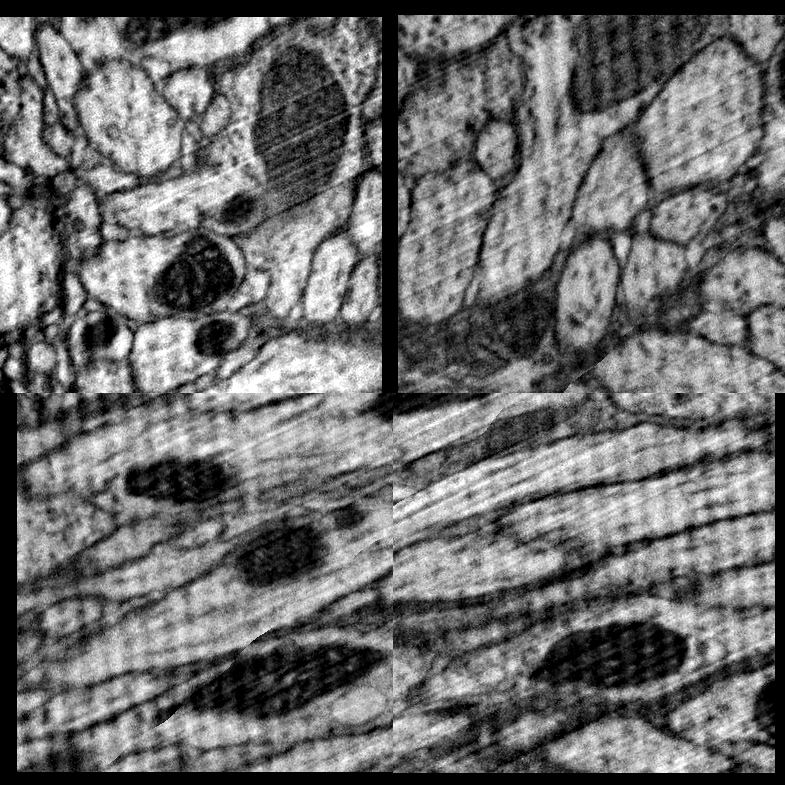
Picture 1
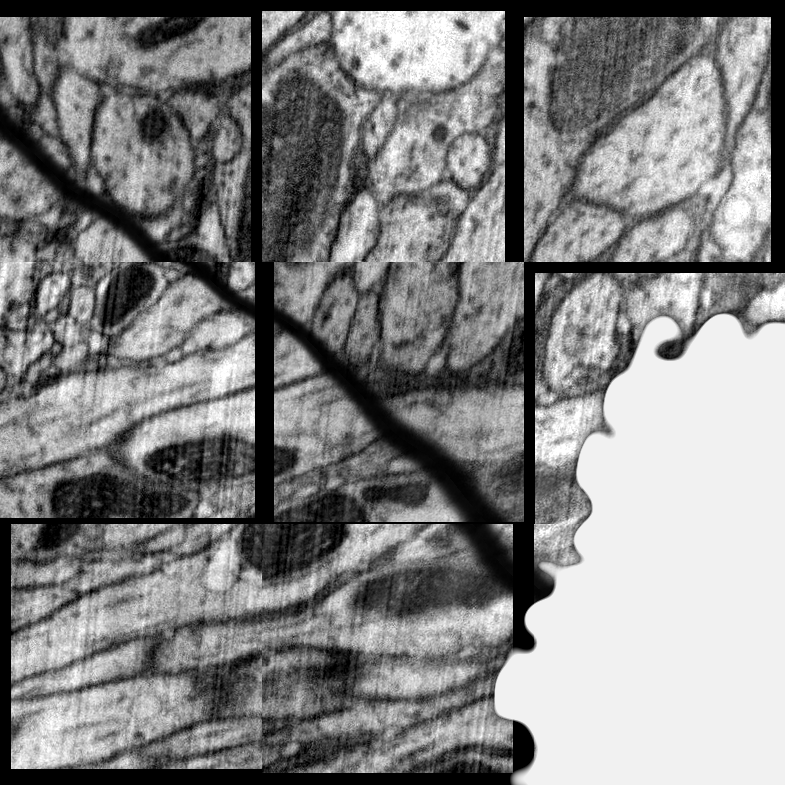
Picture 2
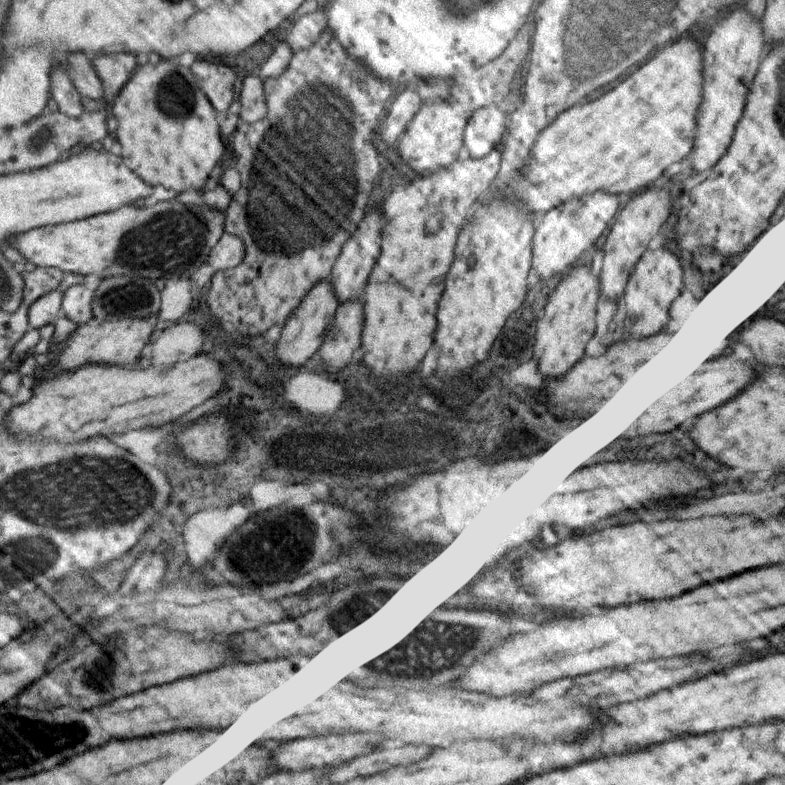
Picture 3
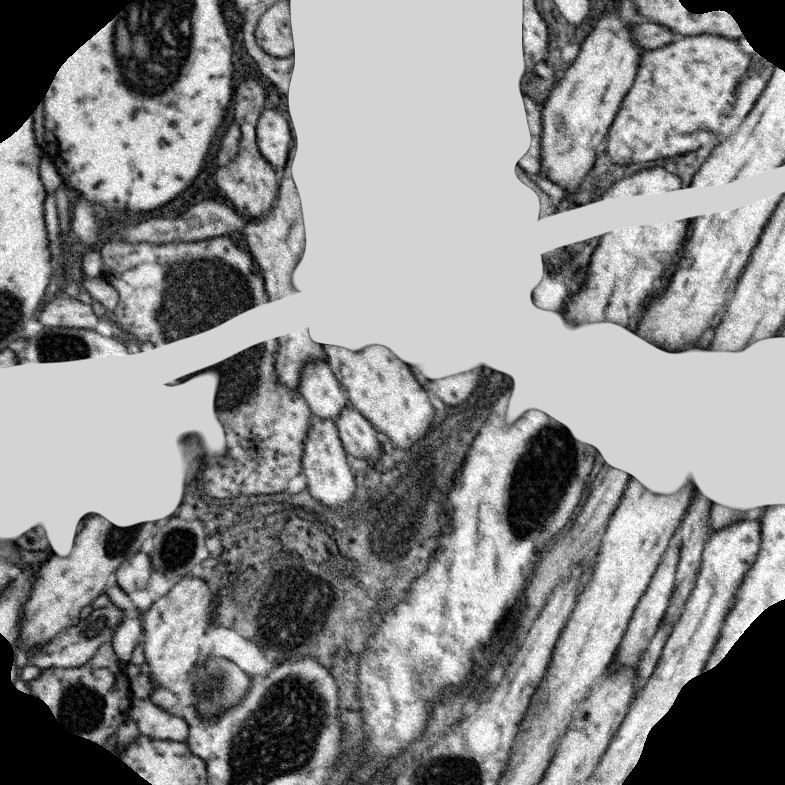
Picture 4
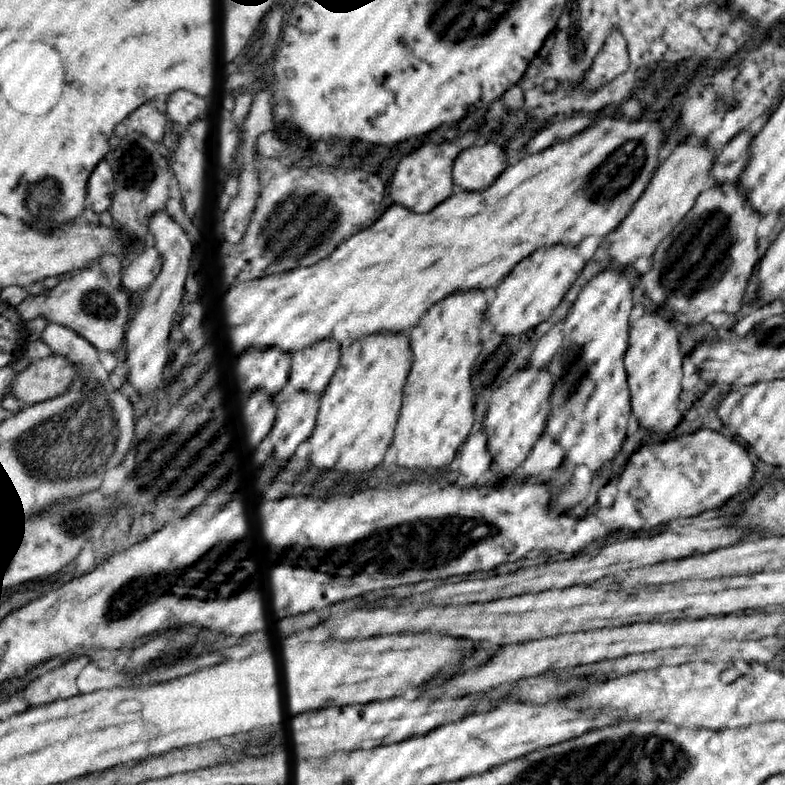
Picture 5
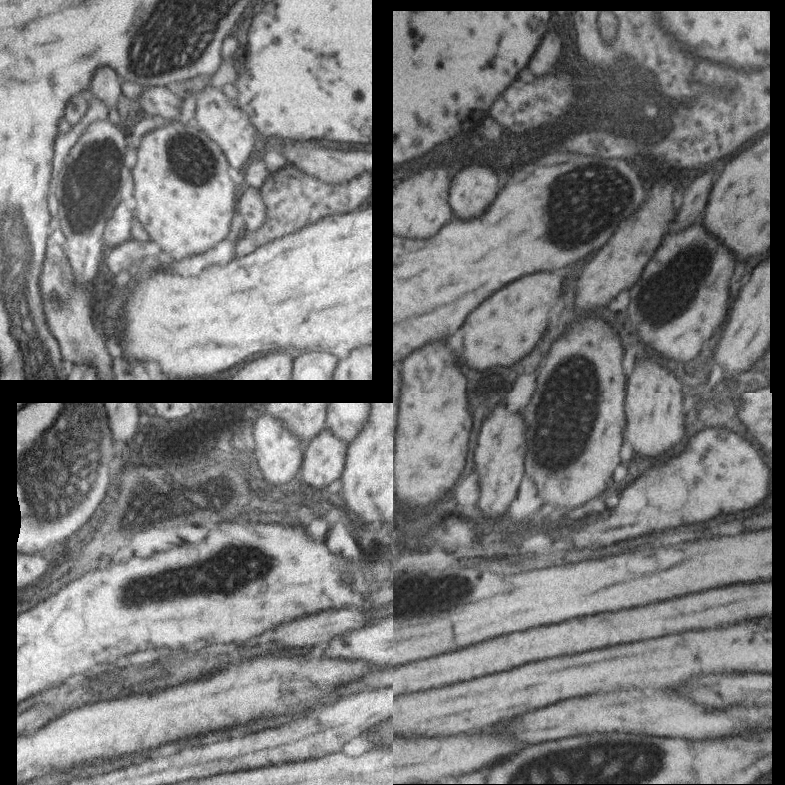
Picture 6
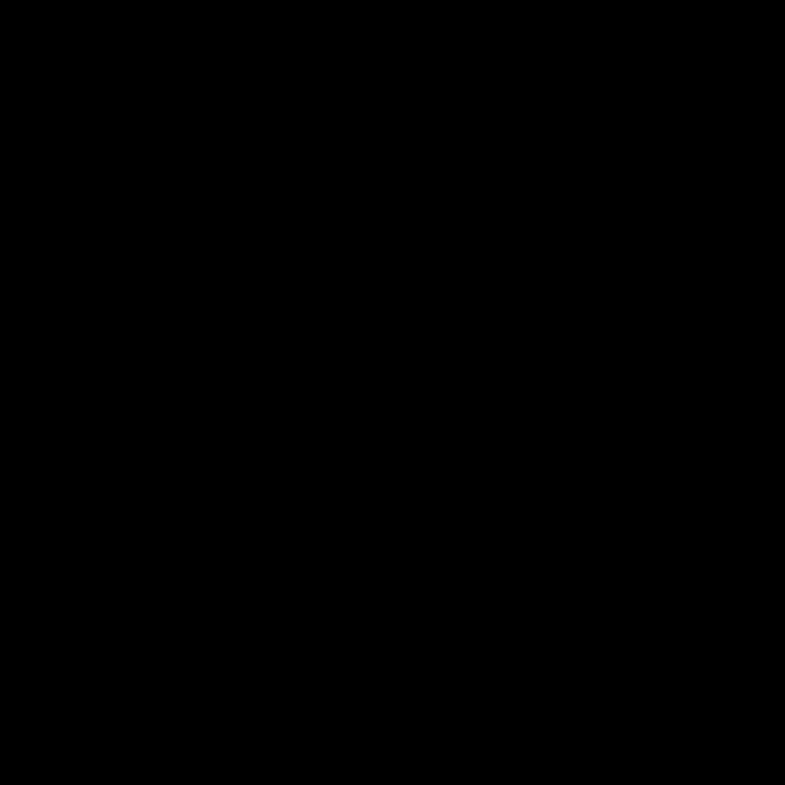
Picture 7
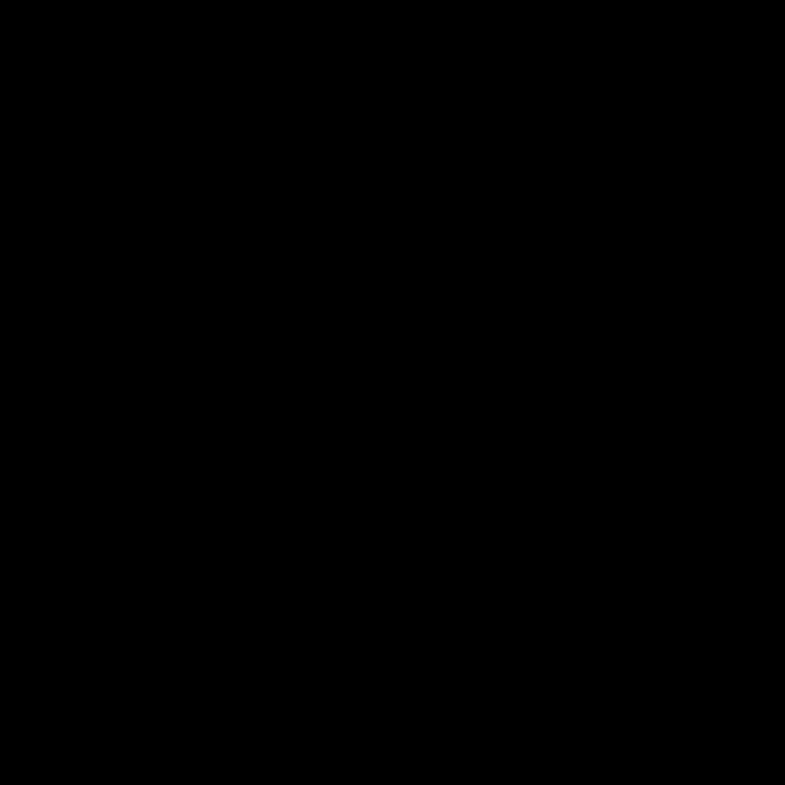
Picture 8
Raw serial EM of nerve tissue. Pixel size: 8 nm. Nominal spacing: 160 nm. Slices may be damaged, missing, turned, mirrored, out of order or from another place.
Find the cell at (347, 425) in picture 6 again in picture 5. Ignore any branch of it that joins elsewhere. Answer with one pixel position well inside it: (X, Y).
(311, 368)

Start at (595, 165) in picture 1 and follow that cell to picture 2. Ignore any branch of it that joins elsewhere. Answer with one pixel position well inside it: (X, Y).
(581, 232)

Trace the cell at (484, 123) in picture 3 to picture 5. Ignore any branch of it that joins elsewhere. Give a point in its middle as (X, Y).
(474, 169)

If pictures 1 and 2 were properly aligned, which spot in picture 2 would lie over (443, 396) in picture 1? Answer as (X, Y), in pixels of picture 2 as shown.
(446, 427)

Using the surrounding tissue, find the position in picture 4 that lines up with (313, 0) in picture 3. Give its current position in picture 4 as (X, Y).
(58, 177)

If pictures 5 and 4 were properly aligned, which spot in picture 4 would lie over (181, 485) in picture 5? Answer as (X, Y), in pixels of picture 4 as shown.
(313, 649)

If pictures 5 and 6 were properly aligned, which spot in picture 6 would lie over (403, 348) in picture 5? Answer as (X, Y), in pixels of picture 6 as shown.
(408, 357)

